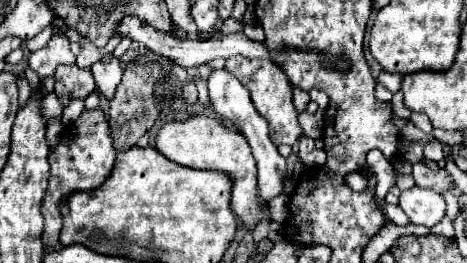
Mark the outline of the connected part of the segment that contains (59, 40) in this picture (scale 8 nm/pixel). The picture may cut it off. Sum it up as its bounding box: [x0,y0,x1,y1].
[28,18,76,78]

